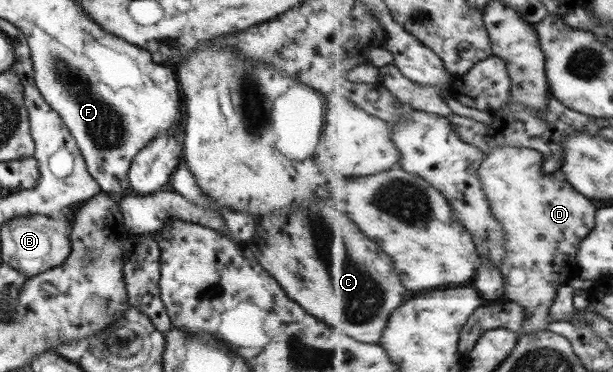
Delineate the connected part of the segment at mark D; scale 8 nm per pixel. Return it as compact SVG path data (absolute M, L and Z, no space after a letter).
M505 145L497 147L484 159L479 174L485 194L489 196L493 216L501 221L508 238L509 255L505 257L505 263L500 269L506 281L503 297L521 304L521 307L528 311L529 319L525 319L523 327L527 334L543 332L547 330L552 320L550 311L560 287L577 274L577 257L580 254L581 242L596 227L597 207L593 205L591 199L587 199L587 196L575 191L562 170L554 174L546 173L543 153L530 147Z

